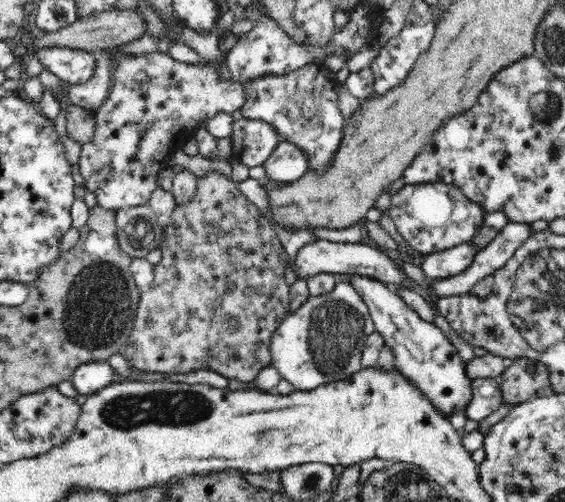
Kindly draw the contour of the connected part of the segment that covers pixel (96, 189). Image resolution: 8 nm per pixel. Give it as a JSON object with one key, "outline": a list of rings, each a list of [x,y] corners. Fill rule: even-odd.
{"outline":[[[152,52],[149,54],[138,55],[117,55],[114,58],[114,71],[112,72],[112,85],[110,86],[110,93],[108,99],[103,101],[103,104],[94,111],[95,117],[95,130],[93,138],[81,147],[80,159],[78,160],[79,170],[81,171],[81,177],[85,179],[84,186],[86,190],[92,190],[96,196],[96,204],[105,210],[112,210],[117,212],[118,210],[133,207],[147,205],[153,191],[159,187],[157,184],[157,176],[159,172],[167,166],[167,160],[169,152],[179,146],[179,142],[185,142],[193,136],[195,128],[199,124],[204,124],[207,119],[213,118],[217,112],[235,112],[239,110],[245,102],[245,91],[243,90],[242,84],[235,80],[226,80],[226,78],[220,78],[221,70],[218,70],[218,64],[213,64],[204,60],[206,64],[204,67],[201,65],[193,65],[185,62],[179,62],[173,59],[170,55],[163,54],[162,52]]]}

